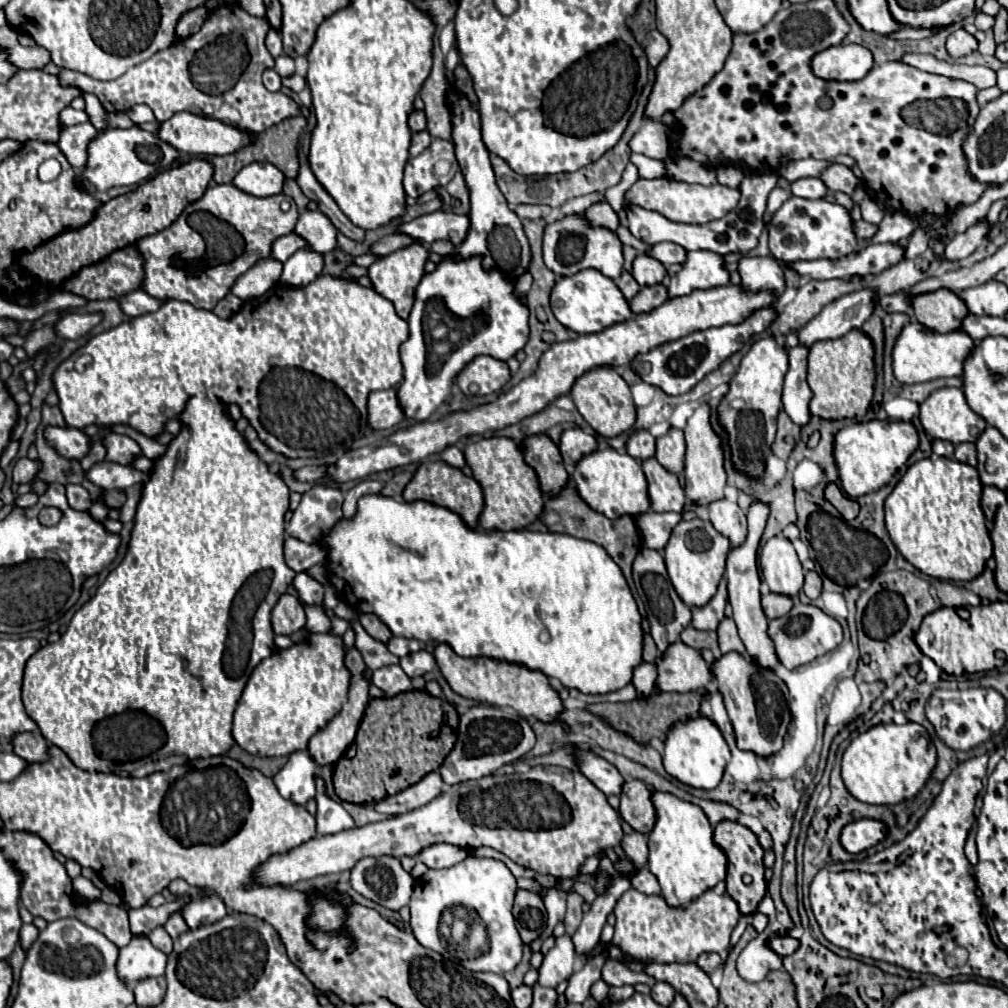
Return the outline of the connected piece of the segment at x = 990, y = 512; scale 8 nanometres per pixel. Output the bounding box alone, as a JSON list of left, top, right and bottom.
[981,487,1007,525]

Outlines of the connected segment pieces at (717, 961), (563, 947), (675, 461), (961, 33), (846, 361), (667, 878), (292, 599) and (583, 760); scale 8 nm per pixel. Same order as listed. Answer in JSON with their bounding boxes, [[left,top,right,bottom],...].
[[697,953,723,975],[539,935,575,987],[655,429,685,473],[947,29,977,59],[809,331,875,419],[649,791,727,907],[273,593,305,635],[577,751,625,795]]

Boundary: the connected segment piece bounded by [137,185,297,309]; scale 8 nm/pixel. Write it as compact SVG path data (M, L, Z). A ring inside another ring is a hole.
M211 185L205 191L203 199L191 203L185 213L179 215L177 223L155 235L147 235L147 239L141 239L137 243L137 249L145 257L143 289L157 299L179 299L201 309L213 309L217 301L221 301L229 293L233 281L241 275L241 271L247 271L257 259L269 257L271 243L279 235L289 235L295 227L295 221L295 201L291 197L285 197L283 193L271 197L255 197L243 193L241 189L235 189L233 185ZM285 199L291 203L289 211L281 211L281 201ZM193 211L209 211L215 215L207 217L207 239L189 225ZM217 217L225 219L227 223L217 223ZM189 269L195 269L195 273L191 273Z

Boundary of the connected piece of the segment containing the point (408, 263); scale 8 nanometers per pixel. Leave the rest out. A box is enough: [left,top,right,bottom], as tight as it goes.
[367,243,429,319]

